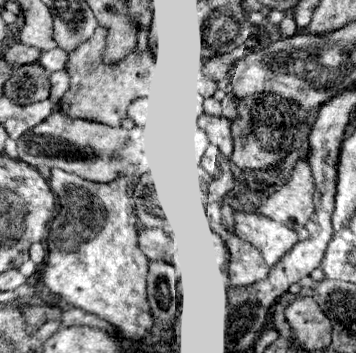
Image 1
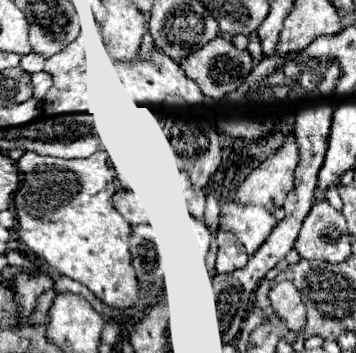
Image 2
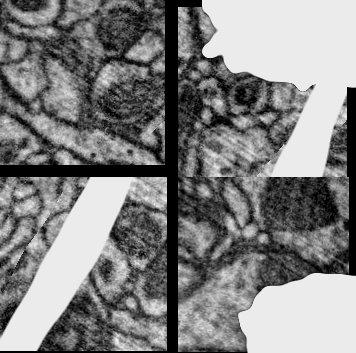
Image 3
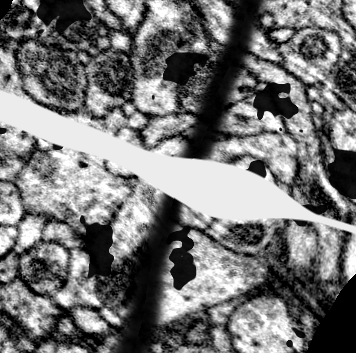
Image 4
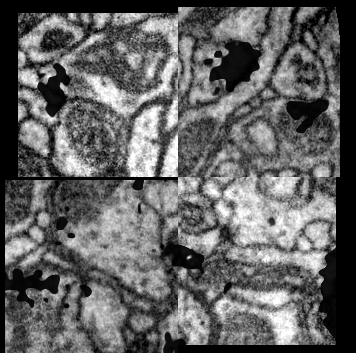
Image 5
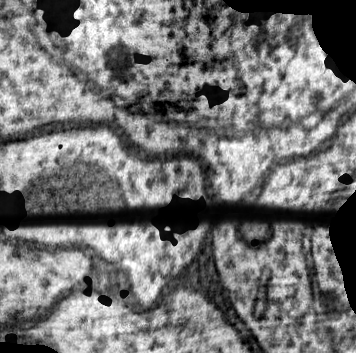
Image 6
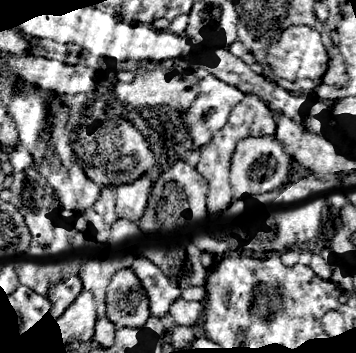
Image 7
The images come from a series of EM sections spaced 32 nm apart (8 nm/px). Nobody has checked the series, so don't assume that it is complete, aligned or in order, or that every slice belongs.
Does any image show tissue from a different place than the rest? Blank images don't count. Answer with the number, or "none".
6

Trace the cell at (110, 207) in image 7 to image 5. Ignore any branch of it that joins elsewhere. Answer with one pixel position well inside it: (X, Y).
(38, 107)

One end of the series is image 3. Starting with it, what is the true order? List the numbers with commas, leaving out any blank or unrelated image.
3, 5, 2, 1, 4, 7

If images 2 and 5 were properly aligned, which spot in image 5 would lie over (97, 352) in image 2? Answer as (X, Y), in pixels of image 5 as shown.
(124, 340)

